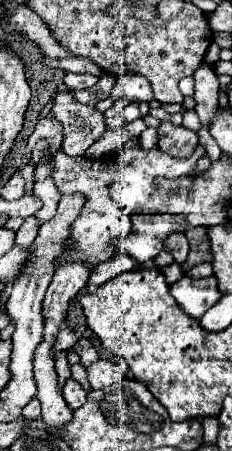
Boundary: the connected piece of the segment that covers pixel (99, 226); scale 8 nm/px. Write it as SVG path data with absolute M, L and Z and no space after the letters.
M202 145L196 147L190 159L176 159L162 153L160 149L144 151L138 147L118 153L116 161L106 165L86 156L70 157L60 151L52 157L48 165L38 165L34 169L32 181L44 181L46 177L52 177L62 195L82 193L88 199L78 219L74 219L74 223L70 225L68 241L62 245L62 255L56 259L56 265L58 261L64 261L64 257L80 257L80 261L84 261L86 265L90 265L90 269L94 269L100 263L112 259L116 255L114 239L132 235L132 215L156 195L156 177L178 179L190 175L196 167L196 161L204 155L206 153Z

